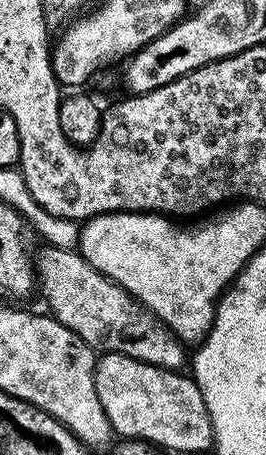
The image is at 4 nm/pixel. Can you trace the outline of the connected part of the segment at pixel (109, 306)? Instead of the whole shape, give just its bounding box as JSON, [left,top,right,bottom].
[35,246,188,371]

